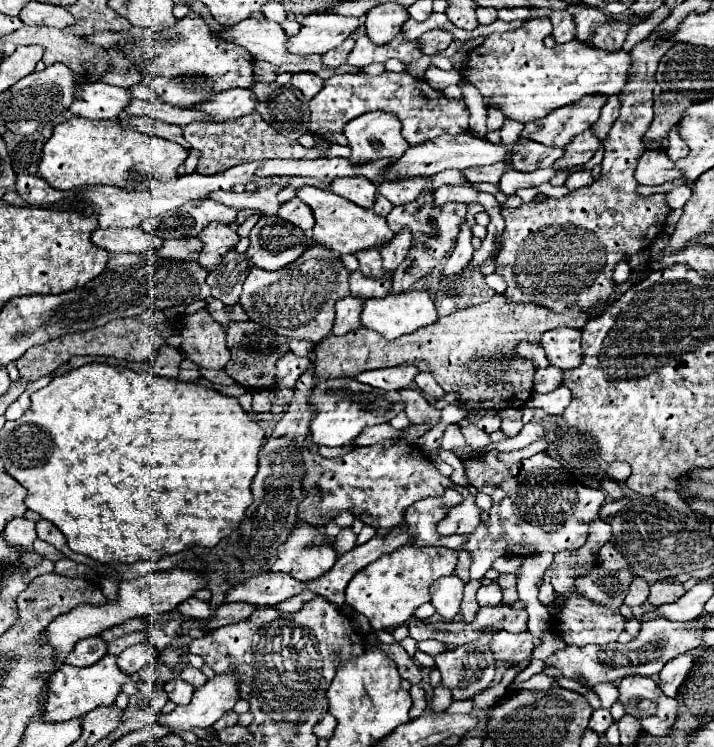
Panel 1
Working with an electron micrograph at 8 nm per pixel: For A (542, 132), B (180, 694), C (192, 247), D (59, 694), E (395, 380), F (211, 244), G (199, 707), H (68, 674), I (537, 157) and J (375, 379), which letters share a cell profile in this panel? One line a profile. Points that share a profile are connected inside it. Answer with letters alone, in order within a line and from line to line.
A
B
C
D H
E J
F
G
I

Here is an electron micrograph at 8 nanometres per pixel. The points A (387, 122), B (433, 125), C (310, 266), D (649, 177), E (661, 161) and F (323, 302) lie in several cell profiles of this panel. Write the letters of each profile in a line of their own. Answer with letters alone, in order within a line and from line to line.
A
B
C F
D E

